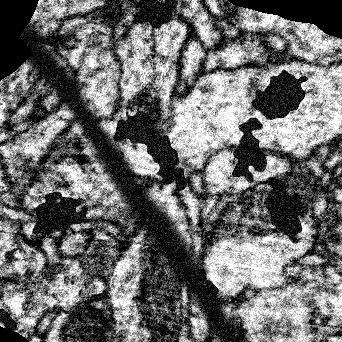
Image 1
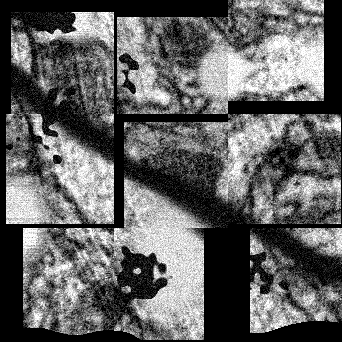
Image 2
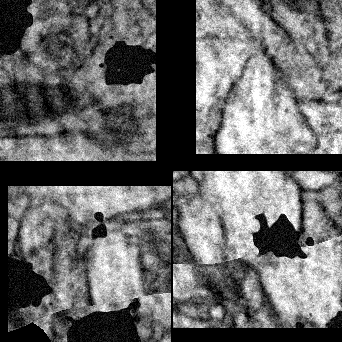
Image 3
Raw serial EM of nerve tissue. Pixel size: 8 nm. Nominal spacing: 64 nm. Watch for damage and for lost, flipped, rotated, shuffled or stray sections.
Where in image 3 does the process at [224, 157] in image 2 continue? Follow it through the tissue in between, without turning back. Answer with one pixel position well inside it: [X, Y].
[140, 102]

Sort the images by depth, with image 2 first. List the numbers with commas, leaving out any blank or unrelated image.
2, 3, 1

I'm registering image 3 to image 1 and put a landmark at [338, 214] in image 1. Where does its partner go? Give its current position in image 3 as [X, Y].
[196, 310]

